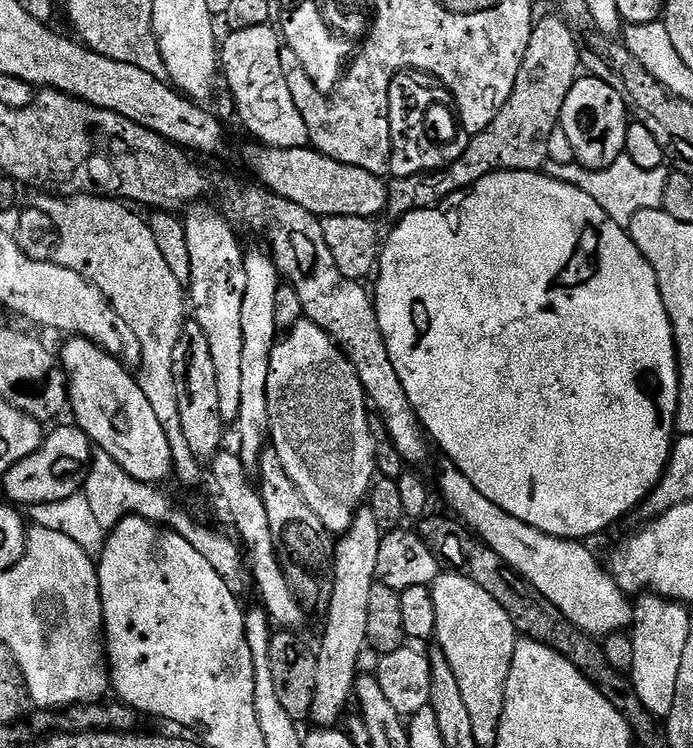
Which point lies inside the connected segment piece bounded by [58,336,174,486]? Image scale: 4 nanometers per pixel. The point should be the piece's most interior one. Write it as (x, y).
(110, 407)

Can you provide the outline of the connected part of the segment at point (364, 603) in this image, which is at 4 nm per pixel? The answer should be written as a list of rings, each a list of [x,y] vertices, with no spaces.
[[[361,506],[356,511],[356,517],[354,518],[354,522],[350,522],[350,526],[348,529],[343,532],[343,534],[335,541],[336,545],[336,554],[332,557],[332,570],[330,573],[330,579],[332,579],[332,593],[328,596],[328,621],[324,624],[324,637],[320,640],[320,648],[315,649],[316,654],[316,669],[314,670],[314,702],[312,703],[312,711],[310,713],[310,720],[313,720],[313,725],[319,726],[321,729],[328,730],[333,726],[339,725],[336,724],[342,717],[345,715],[344,707],[348,704],[348,699],[351,701],[354,696],[354,689],[356,686],[356,679],[358,677],[358,671],[361,669],[360,666],[360,655],[363,652],[366,652],[366,645],[368,639],[366,638],[366,621],[367,621],[367,608],[370,603],[370,590],[372,589],[373,583],[376,580],[376,571],[378,570],[378,546],[382,542],[382,538],[384,537],[384,532],[378,526],[378,521],[374,519],[374,514],[368,509],[366,506]]]

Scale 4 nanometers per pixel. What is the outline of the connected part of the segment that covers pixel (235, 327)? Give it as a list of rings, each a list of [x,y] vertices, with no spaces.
[[[192,206],[183,217],[186,230],[186,246],[190,246],[190,278],[186,281],[186,296],[190,301],[190,312],[194,323],[202,326],[202,334],[210,342],[210,358],[214,358],[214,375],[218,378],[218,410],[222,410],[225,425],[238,421],[238,410],[242,406],[242,298],[246,294],[245,249],[240,249],[237,229],[227,216],[212,208]]]

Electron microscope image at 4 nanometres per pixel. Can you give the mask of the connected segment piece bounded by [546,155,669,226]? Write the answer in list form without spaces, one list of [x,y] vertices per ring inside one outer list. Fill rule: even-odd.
[[[623,155],[619,156],[609,168],[584,168],[577,163],[549,163],[546,172],[547,175],[562,181],[563,184],[582,190],[582,194],[590,194],[590,198],[594,198],[594,202],[598,202],[598,206],[606,210],[610,219],[626,226],[634,218],[634,214],[638,214],[638,210],[650,210],[663,205],[669,169],[662,167],[642,170],[642,166],[634,166],[634,162]]]

